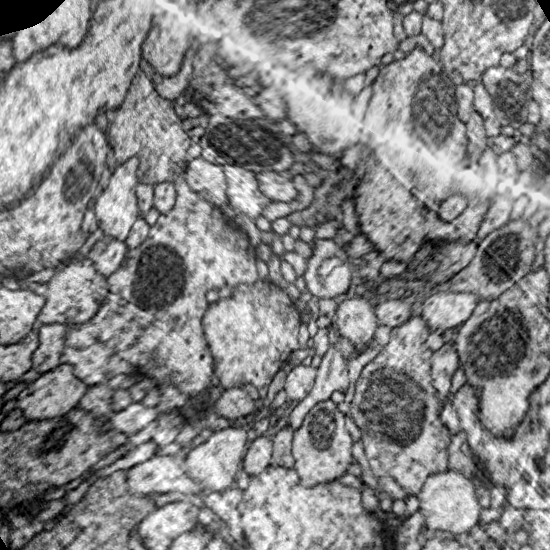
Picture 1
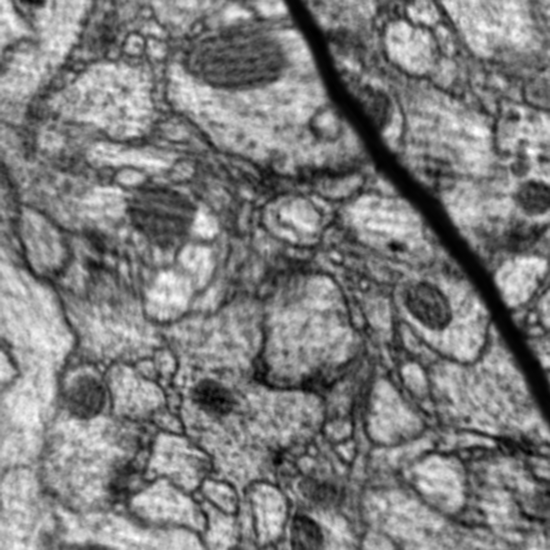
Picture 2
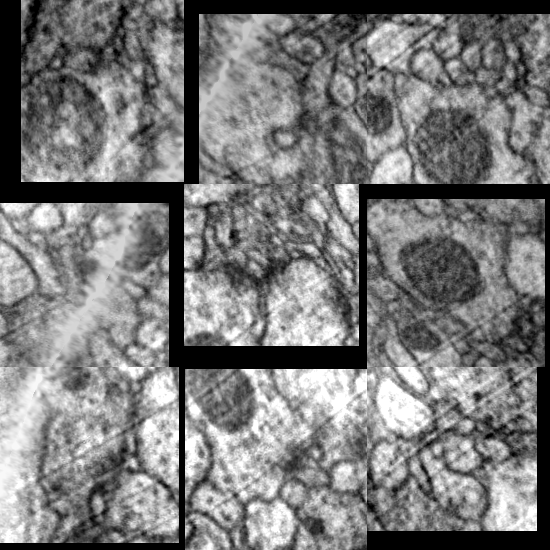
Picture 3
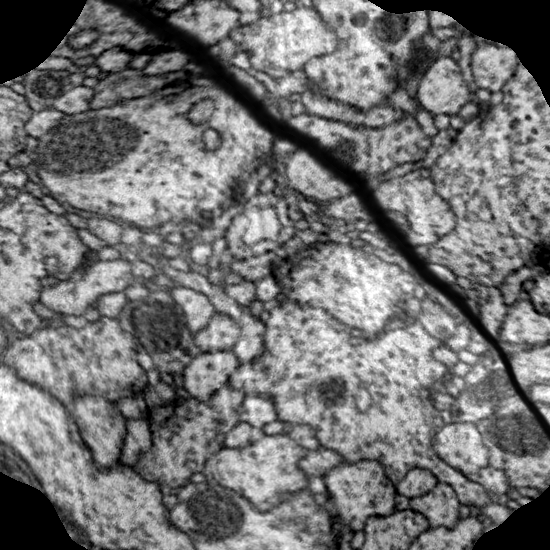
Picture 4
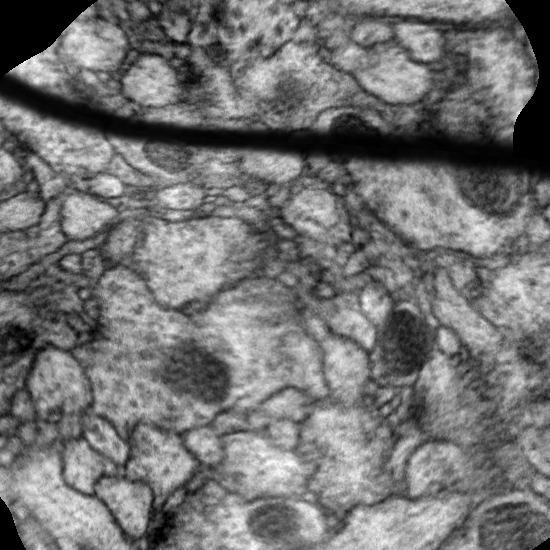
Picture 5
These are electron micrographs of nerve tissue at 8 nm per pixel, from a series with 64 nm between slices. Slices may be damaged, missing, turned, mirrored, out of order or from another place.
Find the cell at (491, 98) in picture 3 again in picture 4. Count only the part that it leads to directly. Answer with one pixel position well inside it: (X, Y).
(283, 42)

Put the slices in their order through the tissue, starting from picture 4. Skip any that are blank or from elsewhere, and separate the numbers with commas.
4, 2, 5, 1, 3

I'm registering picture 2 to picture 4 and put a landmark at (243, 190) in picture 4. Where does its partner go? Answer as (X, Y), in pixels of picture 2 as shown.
(313, 181)

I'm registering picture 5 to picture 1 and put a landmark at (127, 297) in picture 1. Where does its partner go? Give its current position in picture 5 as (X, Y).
(164, 394)

